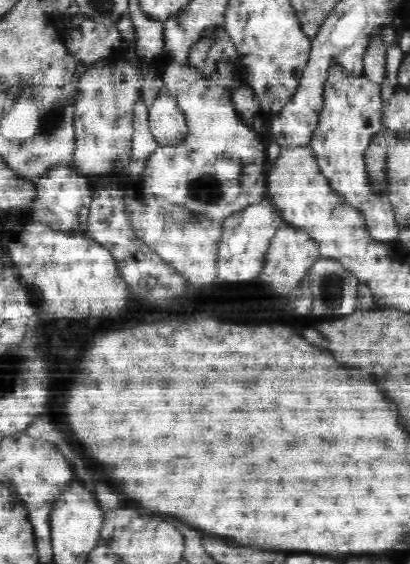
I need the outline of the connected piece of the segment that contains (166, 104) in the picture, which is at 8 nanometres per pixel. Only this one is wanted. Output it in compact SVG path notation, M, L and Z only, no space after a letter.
M165 89L160 90L148 109L148 126L158 143L177 143L187 133L183 110L175 96Z

